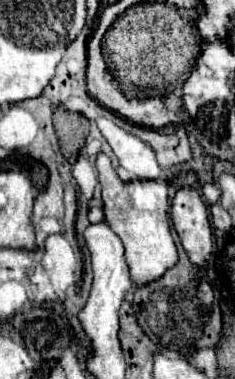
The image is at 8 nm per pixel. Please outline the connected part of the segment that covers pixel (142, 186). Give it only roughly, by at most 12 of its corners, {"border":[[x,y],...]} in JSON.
{"border":[[97,155],[105,219],[137,285],[177,265],[169,185]]}

